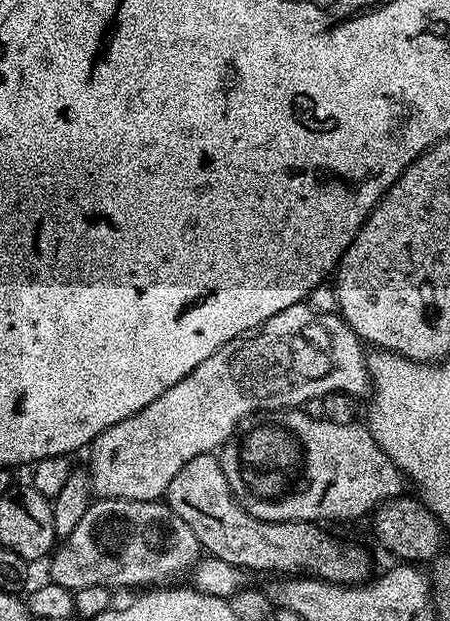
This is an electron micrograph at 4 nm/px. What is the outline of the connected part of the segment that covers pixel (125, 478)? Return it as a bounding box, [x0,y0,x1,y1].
[89,344,235,500]

